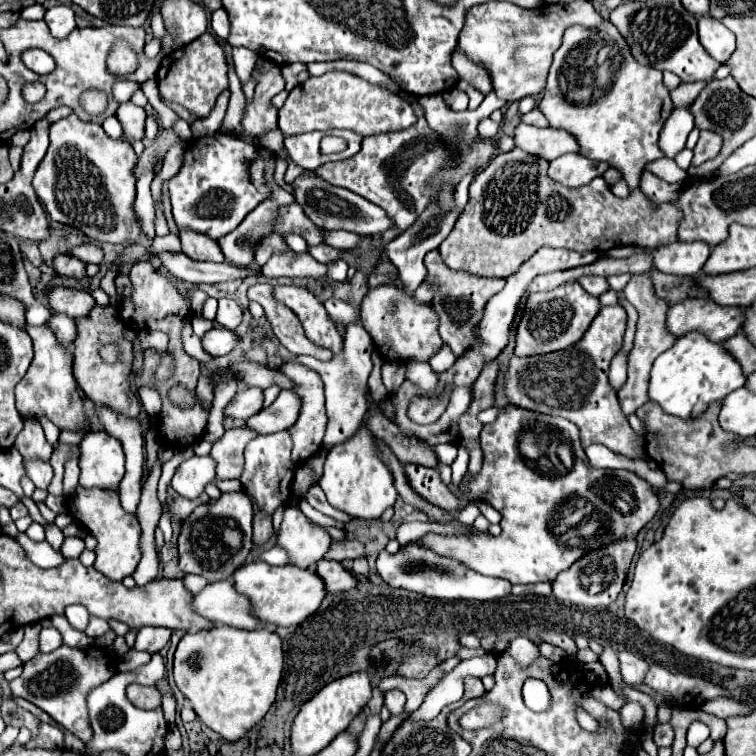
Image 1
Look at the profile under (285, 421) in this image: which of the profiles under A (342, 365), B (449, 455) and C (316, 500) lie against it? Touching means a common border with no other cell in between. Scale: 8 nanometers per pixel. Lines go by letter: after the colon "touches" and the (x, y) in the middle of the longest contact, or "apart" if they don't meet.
A: apart
B: apart
C: apart

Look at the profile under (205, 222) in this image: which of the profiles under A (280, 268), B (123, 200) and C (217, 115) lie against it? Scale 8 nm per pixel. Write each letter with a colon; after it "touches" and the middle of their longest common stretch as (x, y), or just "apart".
A: apart
B: apart
C: touches (205, 135)

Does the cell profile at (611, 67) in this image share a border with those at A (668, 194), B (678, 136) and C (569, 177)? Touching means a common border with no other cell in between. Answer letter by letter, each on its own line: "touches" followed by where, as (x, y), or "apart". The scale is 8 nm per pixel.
A: touches (640, 179)
B: touches (661, 131)
C: touches (595, 159)

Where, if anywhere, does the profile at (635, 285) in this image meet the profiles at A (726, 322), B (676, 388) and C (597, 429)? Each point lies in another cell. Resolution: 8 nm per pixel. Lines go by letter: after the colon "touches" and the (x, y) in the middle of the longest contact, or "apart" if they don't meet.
A: touches (666, 326)
B: touches (651, 368)
C: touches (619, 405)

